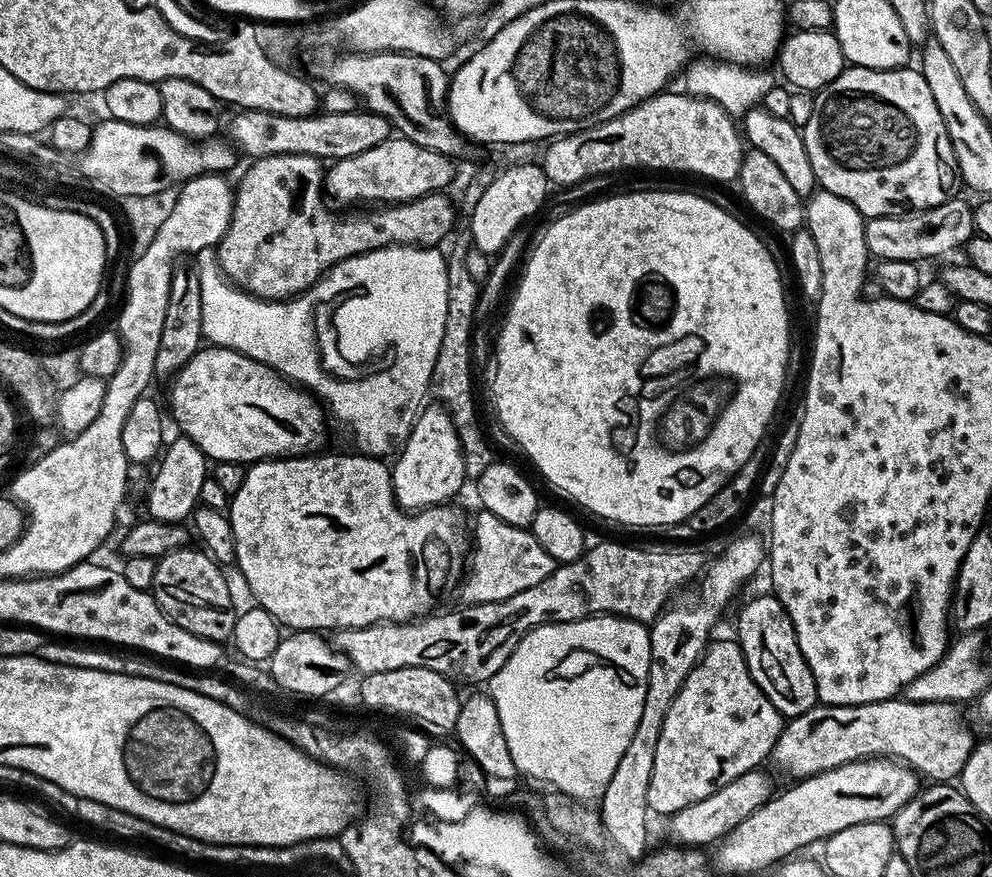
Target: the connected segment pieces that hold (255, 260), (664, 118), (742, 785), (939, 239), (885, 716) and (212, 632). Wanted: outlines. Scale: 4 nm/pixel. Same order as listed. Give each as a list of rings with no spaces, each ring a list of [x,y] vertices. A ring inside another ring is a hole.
[[[278,154],[277,156],[261,156],[253,159],[252,164],[244,172],[244,177],[237,183],[234,188],[234,199],[232,202],[232,217],[230,218],[230,226],[226,230],[226,234],[215,245],[216,262],[220,266],[221,272],[231,283],[248,292],[252,296],[256,296],[260,300],[291,300],[292,297],[307,292],[328,269],[332,268],[338,262],[342,262],[351,256],[357,256],[363,252],[373,252],[379,248],[391,248],[393,246],[415,246],[417,248],[430,248],[439,245],[440,239],[447,234],[452,228],[452,223],[456,220],[456,212],[452,209],[452,204],[447,200],[447,195],[439,192],[431,192],[429,196],[422,196],[417,200],[408,200],[404,204],[386,204],[383,206],[372,206],[367,210],[356,210],[353,216],[339,216],[326,203],[326,193],[324,190],[324,173],[325,165],[316,156],[310,154]]]
[[[680,90],[672,91],[657,92],[637,108],[623,112],[618,118],[610,118],[610,122],[602,122],[593,128],[553,139],[542,152],[542,167],[549,181],[553,185],[580,184],[591,176],[604,176],[607,172],[620,172],[623,168],[636,167],[669,168],[672,172],[693,172],[694,175],[705,176],[708,180],[735,181],[739,177],[746,153],[746,144],[737,121],[713,100],[689,96]]]
[[[764,770],[742,774],[738,778],[734,778],[734,782],[726,782],[726,786],[714,790],[714,794],[667,817],[668,832],[672,835],[671,843],[694,849],[704,846],[700,844],[713,843],[712,845],[715,845],[730,835],[734,826],[738,826],[738,822],[746,822],[746,818],[750,818],[750,814],[761,808],[767,800],[772,799],[773,795],[772,780],[764,773]]]
[[[953,198],[921,212],[905,212],[903,216],[873,216],[864,225],[869,257],[877,261],[925,262],[931,256],[944,256],[955,248],[963,249],[976,231],[972,210],[971,203]]]
[[[907,698],[870,702],[869,704],[820,704],[806,710],[801,716],[793,716],[780,731],[780,737],[772,747],[771,763],[776,763],[791,778],[816,776],[826,770],[834,770],[855,760],[887,758],[899,760],[913,772],[932,782],[952,782],[966,766],[974,747],[972,732],[960,717],[961,709],[950,702],[914,702]]]
[[[192,547],[175,548],[156,560],[150,589],[152,597],[174,623],[182,626],[182,630],[190,630],[190,634],[198,634],[207,640],[227,641],[234,630],[238,612],[232,609],[232,592],[224,577],[225,569],[207,552]]]

